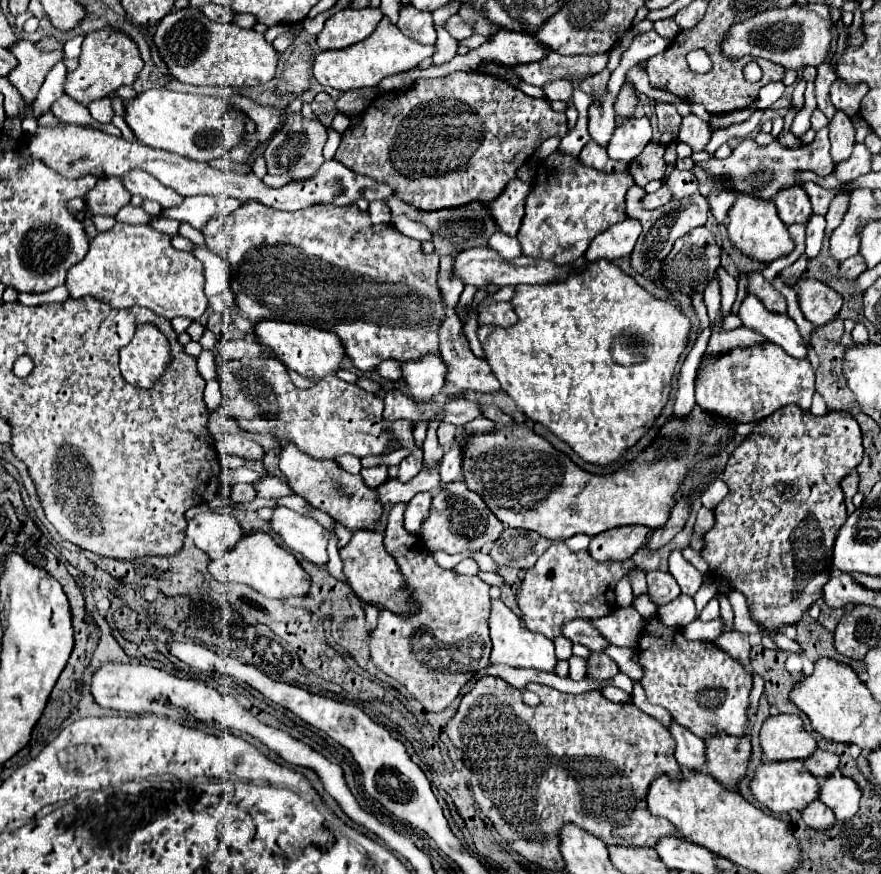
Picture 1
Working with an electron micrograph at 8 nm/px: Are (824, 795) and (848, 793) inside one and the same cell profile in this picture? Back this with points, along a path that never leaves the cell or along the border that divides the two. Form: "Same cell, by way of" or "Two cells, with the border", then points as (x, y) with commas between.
Same cell, by way of (836, 795)

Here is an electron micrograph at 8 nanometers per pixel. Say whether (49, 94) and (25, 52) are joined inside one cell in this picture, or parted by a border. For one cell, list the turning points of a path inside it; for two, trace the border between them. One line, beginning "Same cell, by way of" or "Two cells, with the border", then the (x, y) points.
Two cells, with the border (32, 103), (37, 98), (47, 73), (50, 73), (58, 62), (64, 60)

